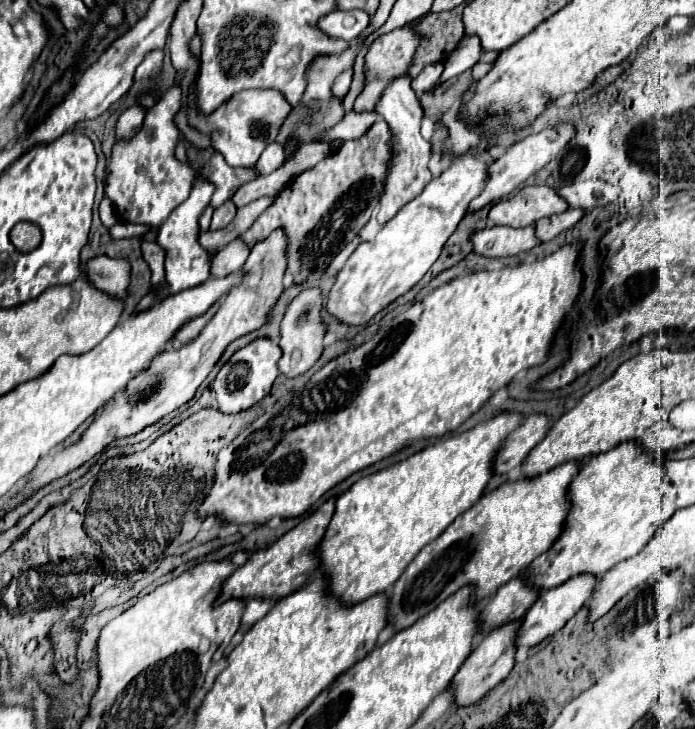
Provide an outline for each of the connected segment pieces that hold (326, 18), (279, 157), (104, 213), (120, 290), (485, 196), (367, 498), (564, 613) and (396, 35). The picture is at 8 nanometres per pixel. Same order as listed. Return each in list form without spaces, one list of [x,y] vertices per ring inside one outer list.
[[[334,10],[334,12],[328,12],[324,14],[320,20],[318,20],[318,28],[334,38],[342,38],[346,42],[354,40],[366,26],[370,24],[370,16],[362,10],[348,10],[348,12],[342,12],[342,10]]]
[[[270,144],[270,146],[263,151],[255,164],[254,169],[259,176],[266,176],[266,174],[274,172],[278,166],[282,166],[284,158],[286,158],[286,154],[284,154],[282,146],[278,146],[278,144]]]
[[[104,198],[102,204],[100,204],[100,220],[102,220],[102,224],[104,224],[106,228],[110,228],[110,226],[118,220],[118,216],[116,216],[116,212],[114,212],[114,206],[110,204],[108,198]]]
[[[94,256],[84,266],[80,266],[80,270],[94,286],[100,286],[106,292],[126,298],[131,272],[128,261],[108,258],[108,256]]]
[[[562,122],[562,124],[558,124],[558,126],[546,128],[546,130],[538,132],[538,134],[530,134],[530,136],[526,136],[524,140],[516,142],[506,154],[502,154],[502,156],[490,166],[490,180],[488,180],[486,188],[482,190],[482,194],[470,202],[470,208],[468,208],[468,210],[474,212],[474,210],[478,210],[478,208],[490,204],[492,200],[500,200],[500,198],[508,196],[508,194],[510,194],[514,188],[518,188],[526,178],[530,178],[532,174],[536,174],[540,168],[544,168],[550,160],[554,160],[554,158],[562,152],[562,148],[564,148],[564,146],[572,140],[572,136],[574,136],[572,130],[576,130],[576,126],[572,126],[572,124],[568,124],[568,122]]]
[[[498,412],[494,418],[476,424],[474,428],[462,434],[438,440],[436,444],[426,446],[424,450],[408,456],[406,460],[400,460],[396,464],[386,466],[384,470],[360,478],[344,494],[340,494],[334,518],[326,530],[320,548],[324,574],[330,576],[332,592],[340,596],[346,604],[366,600],[378,592],[386,592],[402,576],[402,572],[414,560],[414,556],[428,542],[440,536],[458,514],[466,512],[484,494],[490,478],[494,476],[494,460],[504,440],[520,426],[522,420],[522,412]]]
[[[578,574],[556,588],[544,590],[540,594],[540,598],[534,602],[534,606],[526,612],[520,634],[516,638],[516,644],[518,646],[536,646],[546,636],[552,636],[556,630],[560,630],[584,606],[584,602],[588,602],[588,598],[594,592],[594,588],[598,586],[598,582],[600,582],[600,576],[596,576],[596,574],[582,574],[582,576]]]
[[[406,24],[400,26],[388,34],[378,36],[370,46],[368,52],[364,56],[364,74],[366,74],[366,86],[360,92],[360,96],[354,102],[354,112],[374,112],[384,88],[396,80],[398,76],[406,76],[410,66],[412,66],[412,58],[416,54],[416,48],[422,42],[422,34],[416,30],[416,24]]]

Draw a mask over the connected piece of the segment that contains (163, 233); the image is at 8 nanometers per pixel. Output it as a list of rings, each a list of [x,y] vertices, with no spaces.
[[[198,176],[194,180],[194,186],[192,186],[188,199],[178,208],[174,208],[174,212],[170,212],[170,216],[158,230],[158,244],[166,250],[166,282],[168,282],[170,294],[198,286],[198,284],[202,284],[202,280],[206,280],[210,276],[210,256],[198,242],[198,236],[200,236],[198,220],[200,220],[202,212],[210,206],[215,188],[216,186],[210,180]]]

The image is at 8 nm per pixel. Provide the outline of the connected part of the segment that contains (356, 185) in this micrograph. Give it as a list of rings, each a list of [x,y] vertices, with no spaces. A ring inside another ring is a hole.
[[[378,118],[366,134],[362,134],[356,140],[346,140],[338,152],[332,152],[322,162],[318,162],[314,168],[302,172],[296,180],[292,180],[272,202],[272,206],[260,214],[260,218],[254,222],[254,226],[242,234],[242,240],[256,244],[258,240],[264,240],[274,228],[282,226],[286,230],[286,236],[290,240],[288,244],[288,268],[286,268],[286,286],[290,282],[296,284],[308,284],[314,272],[326,270],[332,260],[342,252],[354,236],[360,232],[360,228],[370,220],[374,208],[378,206],[380,194],[382,194],[382,180],[386,176],[390,160],[390,128],[386,120]]]

